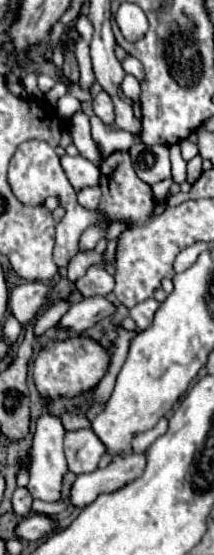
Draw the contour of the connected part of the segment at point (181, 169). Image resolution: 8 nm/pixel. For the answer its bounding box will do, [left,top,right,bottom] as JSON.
[171,144,185,184]

